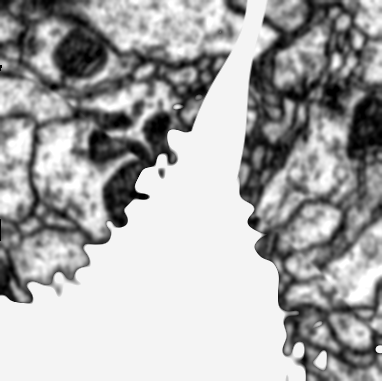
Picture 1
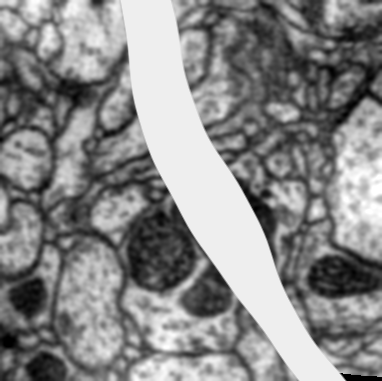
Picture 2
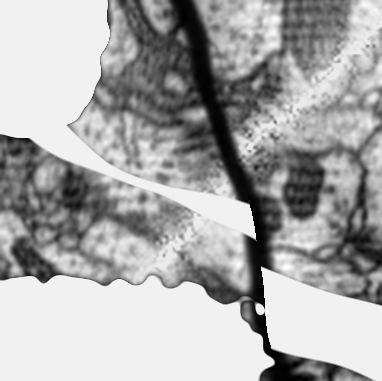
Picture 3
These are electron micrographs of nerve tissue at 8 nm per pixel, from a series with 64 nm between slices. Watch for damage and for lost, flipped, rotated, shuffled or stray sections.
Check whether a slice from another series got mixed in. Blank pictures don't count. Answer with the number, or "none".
none

